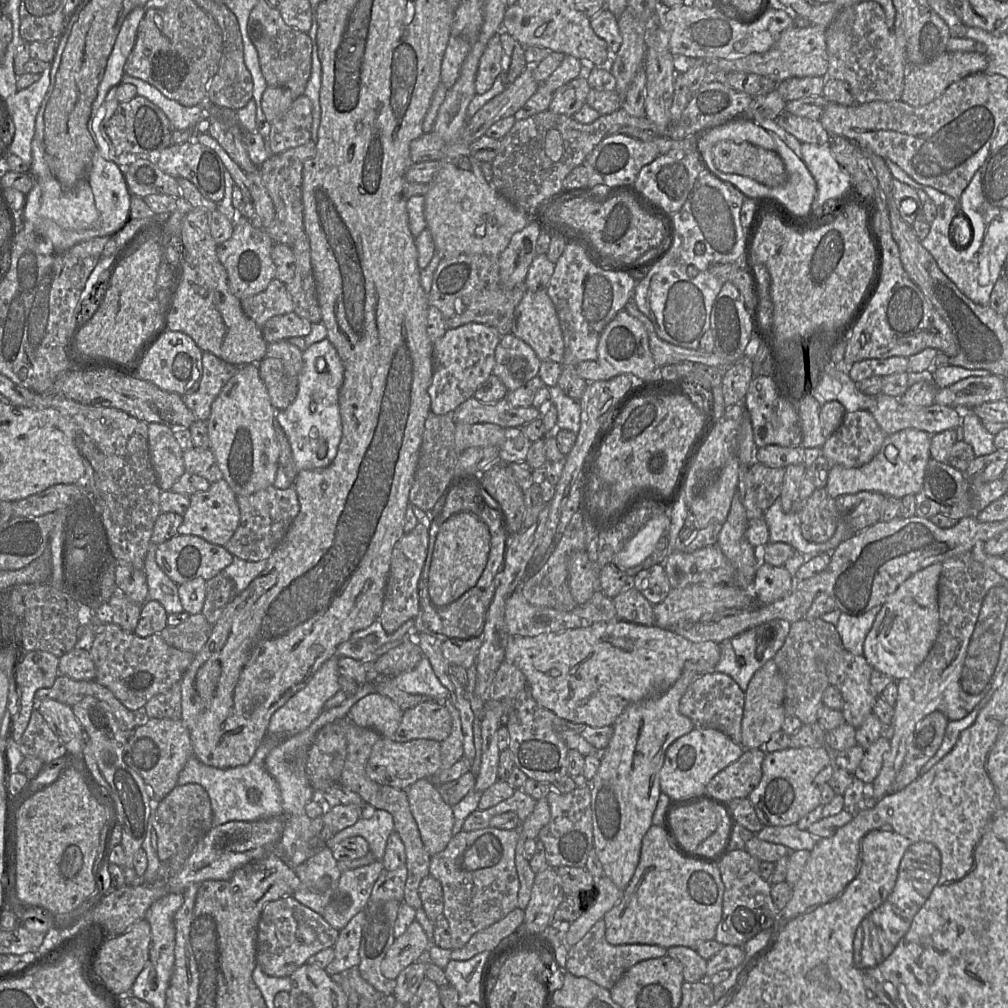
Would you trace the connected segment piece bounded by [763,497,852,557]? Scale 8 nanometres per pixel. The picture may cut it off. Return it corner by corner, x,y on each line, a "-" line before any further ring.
779,497
764,512
763,518
769,529
769,542
787,543
796,552
806,557
831,553
841,542
852,535
845,519
839,514
836,531
828,541
824,543
809,542
802,535
799,513
784,512

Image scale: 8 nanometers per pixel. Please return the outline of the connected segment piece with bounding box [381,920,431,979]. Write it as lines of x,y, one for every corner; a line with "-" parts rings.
414,920
400,937
395,938
387,951
381,963
382,975
388,979
396,979
402,970
417,962
430,945
422,926

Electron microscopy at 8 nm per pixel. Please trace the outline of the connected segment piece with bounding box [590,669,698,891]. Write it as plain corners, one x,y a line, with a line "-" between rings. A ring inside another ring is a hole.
683,669
679,679
663,693
627,706
613,724
613,736
602,751
600,766
590,782
594,850
602,864
603,873
622,891
626,889
639,863
644,835
653,825
660,789
659,773
667,748
678,738
690,733
693,722
679,711
679,703
688,686
697,678
694,670

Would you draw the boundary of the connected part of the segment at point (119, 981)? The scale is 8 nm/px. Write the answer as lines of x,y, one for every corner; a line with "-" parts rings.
144,918
133,924
126,932
110,936
110,939
101,947
96,962
95,970
109,988
114,992
124,995
129,991
137,976
145,967
150,952
151,929

